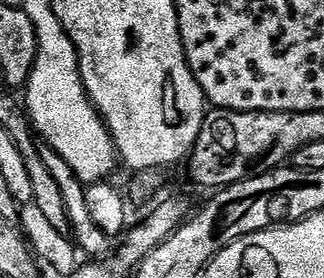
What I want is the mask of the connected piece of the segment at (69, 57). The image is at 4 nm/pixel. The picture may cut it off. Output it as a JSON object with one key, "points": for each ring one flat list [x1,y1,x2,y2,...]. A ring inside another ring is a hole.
{"points":[[40,35,38,39,36,64,26,84,26,110,35,134,64,158,85,185,91,185,107,180,116,163,118,167,116,142,100,118,100,112,88,100,76,47,66,37,59,38,47,39]]}

